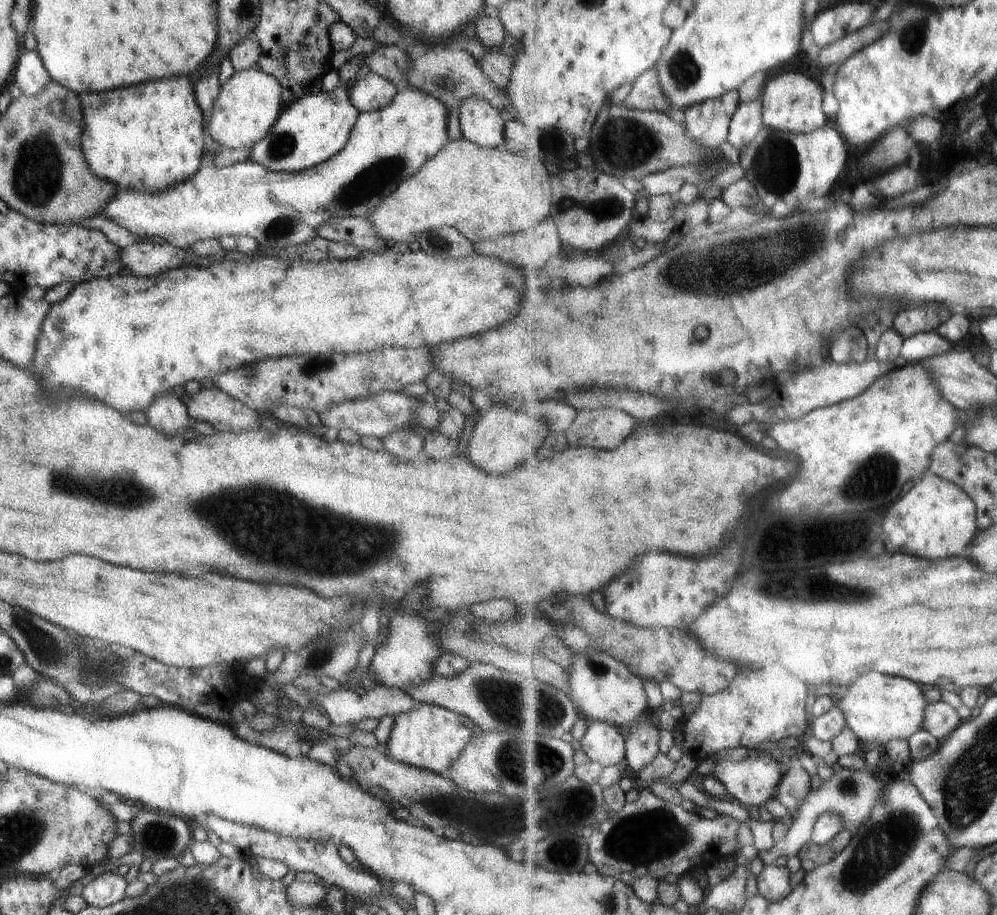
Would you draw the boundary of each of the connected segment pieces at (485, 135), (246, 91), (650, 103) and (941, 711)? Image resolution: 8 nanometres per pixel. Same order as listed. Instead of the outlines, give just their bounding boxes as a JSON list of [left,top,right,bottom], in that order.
[[456,98,505,150],[205,66,284,149],[623,67,673,113],[924,701,964,742]]

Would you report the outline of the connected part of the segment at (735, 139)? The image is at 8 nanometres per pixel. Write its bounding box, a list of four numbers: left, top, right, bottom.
[729,99,763,150]

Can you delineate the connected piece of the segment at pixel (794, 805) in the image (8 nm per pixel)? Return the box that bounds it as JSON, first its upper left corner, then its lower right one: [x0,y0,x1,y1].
[777,752,812,813]

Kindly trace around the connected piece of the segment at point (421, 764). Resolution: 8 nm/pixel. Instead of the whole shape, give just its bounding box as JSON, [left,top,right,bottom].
[384,703,474,779]

